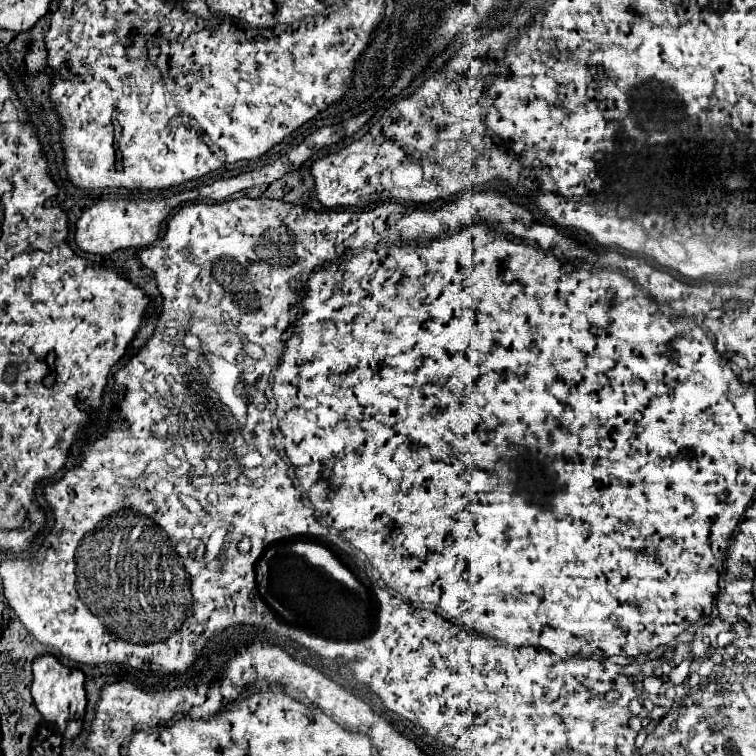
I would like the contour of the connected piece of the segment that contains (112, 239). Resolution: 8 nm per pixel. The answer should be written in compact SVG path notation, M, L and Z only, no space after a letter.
M101 200L77 220L75 242L83 252L109 254L119 248L143 248L157 240L159 224L165 218L165 204L148 200Z

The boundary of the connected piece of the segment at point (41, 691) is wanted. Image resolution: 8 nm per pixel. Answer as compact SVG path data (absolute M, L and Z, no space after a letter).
M41 654L33 660L33 684L31 694L35 700L37 710L43 714L47 722L51 722L65 738L75 738L83 726L85 714L85 690L83 690L85 676L77 668L63 666L55 656Z

